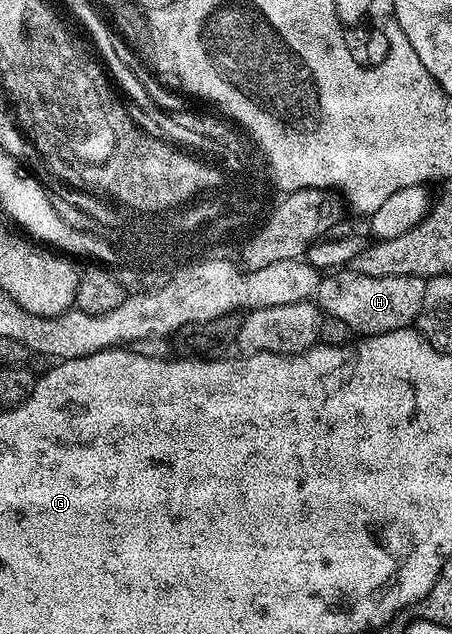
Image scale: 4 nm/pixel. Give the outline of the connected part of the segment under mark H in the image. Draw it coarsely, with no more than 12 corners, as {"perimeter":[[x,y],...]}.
{"perimeter":[[427,279],[354,282],[330,310],[359,335],[413,327]]}

